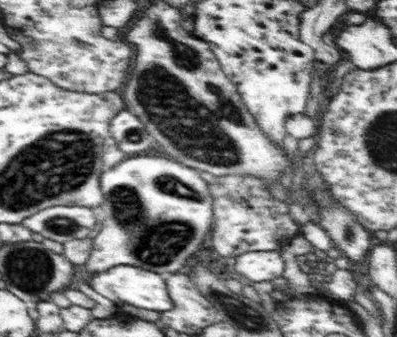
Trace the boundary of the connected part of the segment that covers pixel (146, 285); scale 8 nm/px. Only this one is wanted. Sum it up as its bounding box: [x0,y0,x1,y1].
[88,266,174,314]

